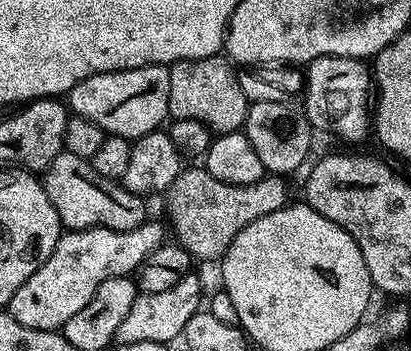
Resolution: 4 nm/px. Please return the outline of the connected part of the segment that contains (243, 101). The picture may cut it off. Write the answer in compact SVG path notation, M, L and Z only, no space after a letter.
M221 56L172 63L169 66L170 115L183 120L199 120L199 124L206 126L214 135L238 133L245 125L251 103L232 68Z

